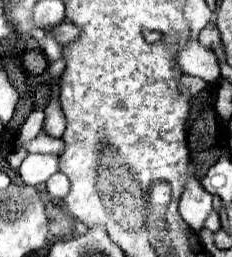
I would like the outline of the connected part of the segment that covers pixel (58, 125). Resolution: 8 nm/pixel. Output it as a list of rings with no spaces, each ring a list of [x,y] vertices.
[[[59,84],[51,86],[51,96],[49,102],[45,106],[45,122],[43,122],[43,132],[53,136],[53,138],[61,138],[65,130],[65,116],[61,112],[59,106]]]

